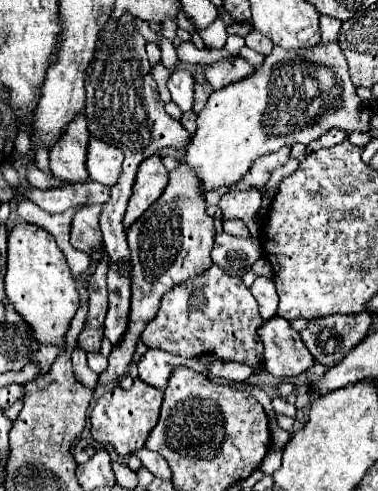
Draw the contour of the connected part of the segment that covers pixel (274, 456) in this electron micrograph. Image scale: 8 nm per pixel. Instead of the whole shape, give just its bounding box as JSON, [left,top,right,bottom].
[260,450,282,475]

